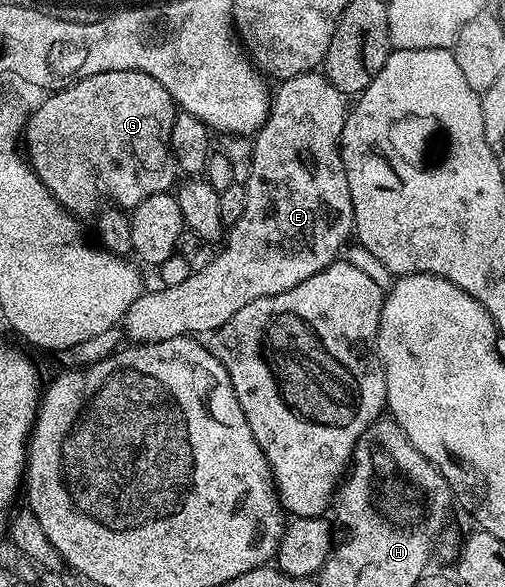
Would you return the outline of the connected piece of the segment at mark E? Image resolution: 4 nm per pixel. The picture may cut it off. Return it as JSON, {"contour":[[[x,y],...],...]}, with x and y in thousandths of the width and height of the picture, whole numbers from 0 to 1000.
{"contour":[[[610,121],[574,135],[558,135],[547,147],[545,160],[539,164],[533,179],[529,206],[499,239],[501,279],[495,288],[495,302],[483,312],[485,325],[489,327],[489,349],[481,349],[481,370],[473,370],[473,376],[451,388],[450,405],[444,409],[444,414],[448,412],[446,428],[432,426],[422,436],[418,451],[384,460],[382,468],[370,472],[370,479],[362,479],[354,486],[339,486],[337,489],[313,487],[309,491],[311,496],[289,494],[250,526],[244,564],[248,571],[251,567],[263,576],[257,579],[265,586],[313,584],[315,581],[345,578],[356,571],[390,574],[396,572],[396,564],[408,564],[408,567],[432,564],[450,547],[457,547],[457,540],[465,540],[465,533],[473,533],[473,526],[481,526],[481,520],[505,513],[513,506],[537,506],[552,499],[568,499],[568,492],[584,492],[584,486],[608,479],[608,472],[624,472],[624,465],[632,465],[655,453],[657,448],[669,446],[679,422],[693,412],[695,402],[701,399],[699,358],[691,354],[691,325],[683,325],[687,298],[675,298],[679,274],[675,273],[673,252],[675,228],[679,227],[679,213],[683,211],[683,198],[687,194],[685,164],[677,162],[671,152],[663,152],[663,145],[655,145],[655,138],[646,135],[642,126],[628,121]]]}

